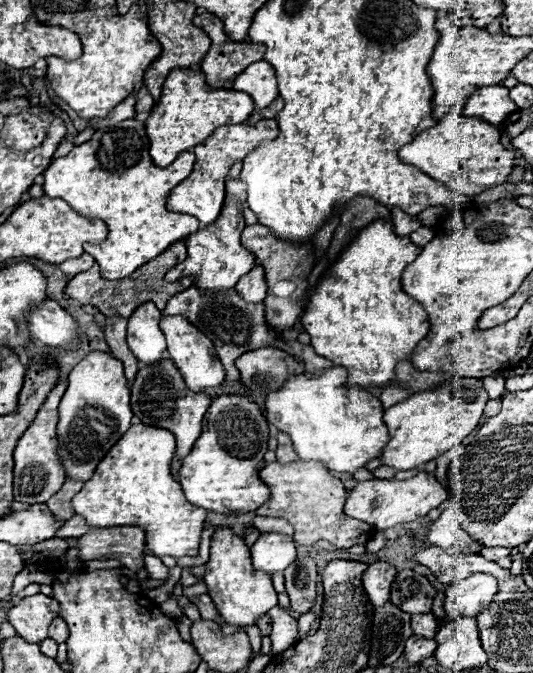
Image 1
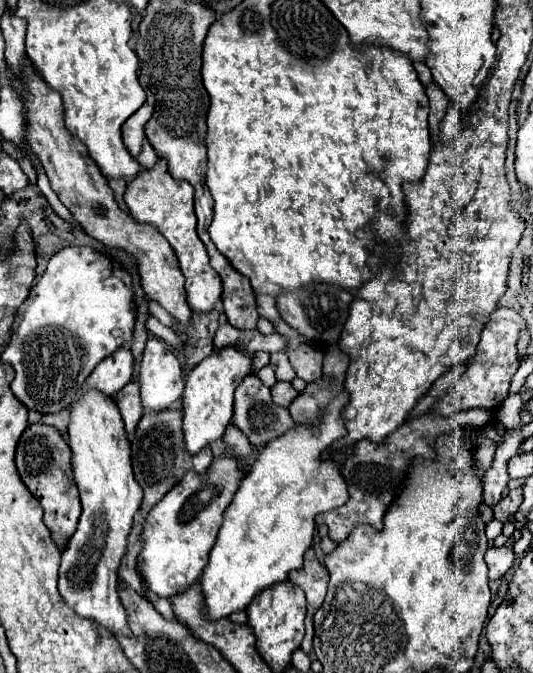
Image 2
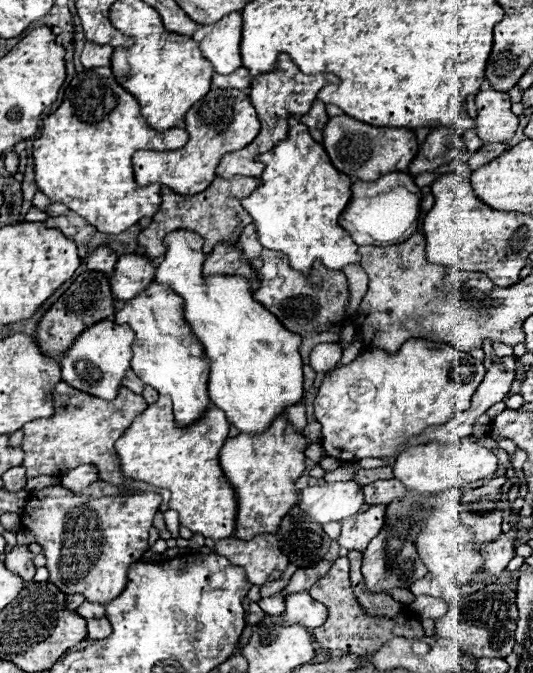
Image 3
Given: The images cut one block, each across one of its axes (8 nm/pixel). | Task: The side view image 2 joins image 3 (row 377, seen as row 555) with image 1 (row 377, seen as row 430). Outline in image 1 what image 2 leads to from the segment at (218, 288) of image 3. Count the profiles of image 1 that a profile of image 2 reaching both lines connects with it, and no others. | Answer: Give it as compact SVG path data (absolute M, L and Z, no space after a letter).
M326 368L318 376L300 374L290 378L282 390L266 398L266 418L292 438L300 460L322 462L330 470L354 472L368 460L378 458L390 434L382 422L384 408L376 396L360 386L342 386L344 368Z

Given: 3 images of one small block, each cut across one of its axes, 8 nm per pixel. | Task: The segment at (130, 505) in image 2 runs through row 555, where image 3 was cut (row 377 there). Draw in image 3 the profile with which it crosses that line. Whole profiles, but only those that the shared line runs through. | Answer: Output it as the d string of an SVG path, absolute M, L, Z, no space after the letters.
M110 320L98 322L98 326L86 330L86 334L82 334L82 338L78 338L78 342L66 352L66 358L62 358L62 380L82 392L112 400L114 396L118 396L122 378L130 370L132 340L134 332L130 330L130 326L120 326Z

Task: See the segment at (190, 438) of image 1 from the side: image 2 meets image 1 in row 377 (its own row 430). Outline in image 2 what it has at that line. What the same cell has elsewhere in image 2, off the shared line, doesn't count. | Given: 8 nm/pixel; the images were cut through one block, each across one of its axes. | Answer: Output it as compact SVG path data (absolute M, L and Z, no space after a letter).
M176 408L174 412L158 412L158 416L142 416L136 428L136 436L130 442L132 444L132 468L136 482L144 490L144 500L140 506L140 514L146 516L150 508L162 500L162 496L178 484L186 472L198 472L206 474L212 464L212 452L210 448L204 448L198 456L190 456L182 444L182 412Z

